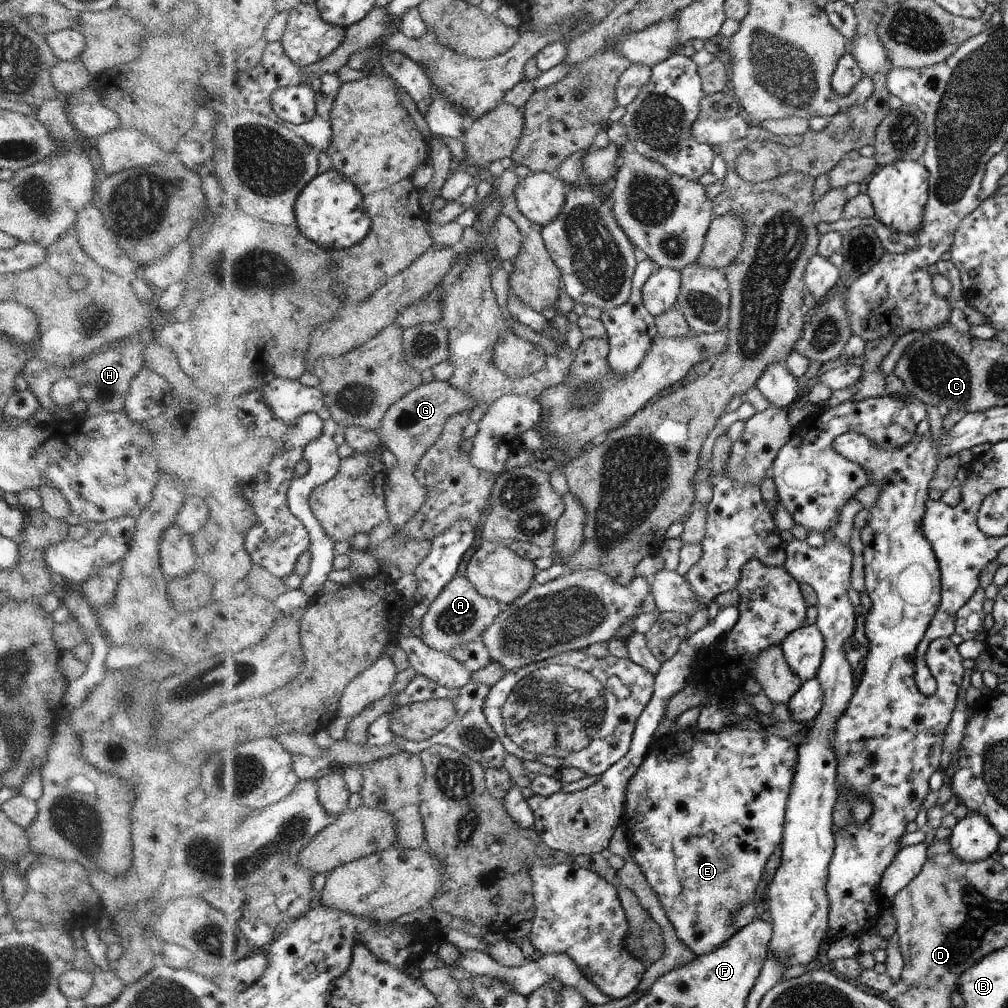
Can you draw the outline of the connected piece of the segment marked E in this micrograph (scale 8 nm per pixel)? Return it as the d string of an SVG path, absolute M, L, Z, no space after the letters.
M695 725L654 740L644 762L630 778L622 822L632 843L629 855L640 865L676 936L697 957L722 947L739 930L732 926L735 913L753 902L770 854L783 843L784 812L786 802L790 802L798 758L796 744L763 728L704 732Z

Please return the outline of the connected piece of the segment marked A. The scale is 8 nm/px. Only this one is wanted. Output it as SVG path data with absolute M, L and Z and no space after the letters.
M466 573L458 574L422 618L423 641L436 650L452 655L456 648L463 647L464 644L476 638L481 638L484 631L499 618L502 607L498 600L483 596Z

